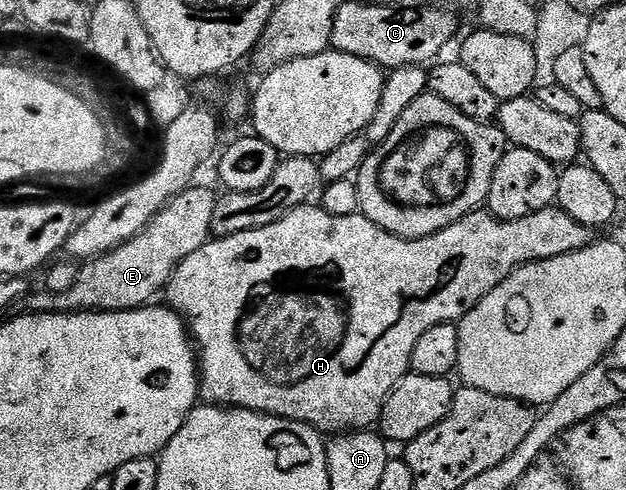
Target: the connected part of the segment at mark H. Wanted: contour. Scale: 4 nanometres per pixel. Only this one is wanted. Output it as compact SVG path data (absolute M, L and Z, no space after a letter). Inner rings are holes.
M313 202L300 204L291 210L279 222L271 222L271 226L263 226L255 230L247 230L243 234L231 234L220 238L210 239L191 258L183 258L183 262L169 279L169 285L163 296L168 307L181 313L190 337L196 342L199 351L199 392L205 396L210 405L228 406L230 408L247 408L252 412L266 412L268 416L282 416L288 420L298 420L309 424L322 434L340 434L350 430L369 430L380 421L383 402L391 394L391 390L410 371L411 350L415 350L415 342L431 326L446 322L460 321L461 317L474 306L499 282L503 282L516 268L524 264L533 264L536 260L555 258L563 254L571 254L580 248L586 248L594 243L595 232L588 224L580 224L571 214L556 206L544 208L535 214L527 214L527 218L500 220L488 210L469 212L460 220L427 238L405 240L402 236L391 234L366 216L336 216L327 214Z

